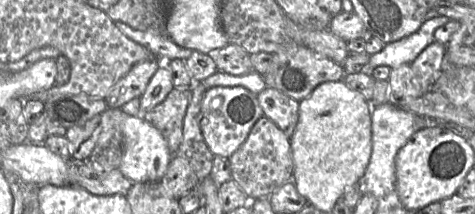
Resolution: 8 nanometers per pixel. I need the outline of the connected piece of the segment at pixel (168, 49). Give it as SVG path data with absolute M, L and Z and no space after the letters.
M114 22L115 26L129 39L149 49L164 64L172 59L186 60L193 53L192 49L174 43L168 35L133 29L123 22Z

